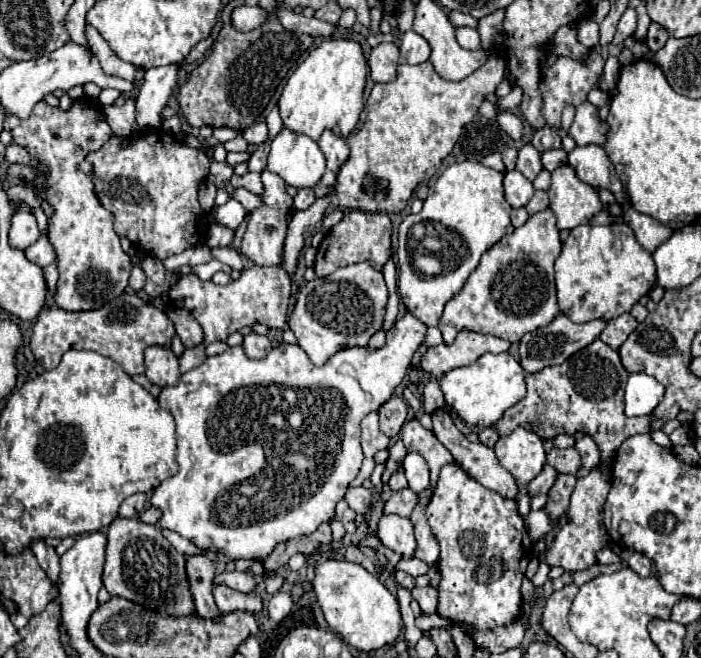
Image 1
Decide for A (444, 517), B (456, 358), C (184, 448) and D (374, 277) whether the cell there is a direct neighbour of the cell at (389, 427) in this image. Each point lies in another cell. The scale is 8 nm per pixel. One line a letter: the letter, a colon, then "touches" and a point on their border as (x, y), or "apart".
A: apart
B: apart
C: touches (383, 402)
D: apart

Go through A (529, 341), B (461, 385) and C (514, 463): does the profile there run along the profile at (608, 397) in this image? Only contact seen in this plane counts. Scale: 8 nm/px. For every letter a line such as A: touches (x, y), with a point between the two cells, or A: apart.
A: touches (565, 360)
B: touches (516, 403)
C: touches (524, 428)

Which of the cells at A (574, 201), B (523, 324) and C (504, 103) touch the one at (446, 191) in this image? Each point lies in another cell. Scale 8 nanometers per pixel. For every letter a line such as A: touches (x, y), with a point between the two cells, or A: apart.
A: apart
B: touches (471, 274)
C: apart

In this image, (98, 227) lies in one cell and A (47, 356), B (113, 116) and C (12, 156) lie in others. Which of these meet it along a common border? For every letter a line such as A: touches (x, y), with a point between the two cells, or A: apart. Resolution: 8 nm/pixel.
A: touches (87, 310)
B: touches (107, 122)
C: touches (28, 151)

